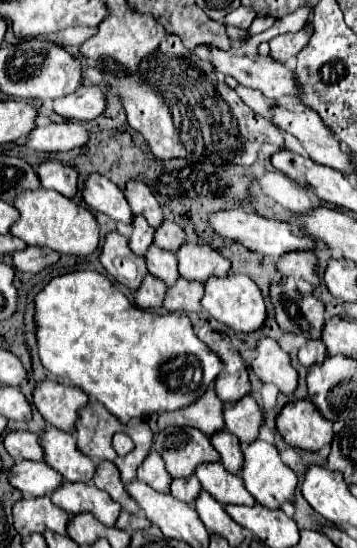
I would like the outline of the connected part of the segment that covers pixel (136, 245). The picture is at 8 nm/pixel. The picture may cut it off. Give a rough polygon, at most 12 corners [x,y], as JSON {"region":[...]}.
{"region":[[134,215],[128,245],[144,257],[152,245],[154,229],[144,217]]}

